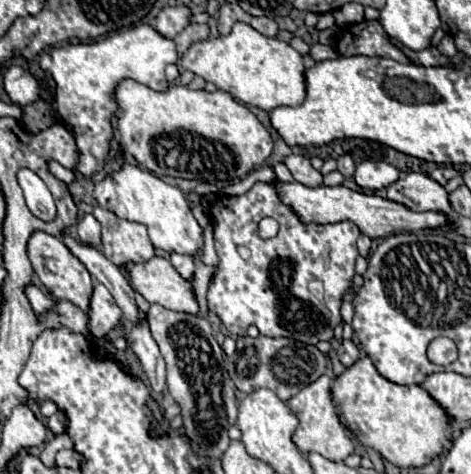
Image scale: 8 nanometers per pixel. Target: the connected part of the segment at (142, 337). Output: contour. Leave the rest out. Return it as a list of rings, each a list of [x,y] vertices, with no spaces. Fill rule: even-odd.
[[[141,313],[141,325],[133,325],[133,329],[127,333],[129,347],[137,353],[147,377],[149,387],[155,395],[155,399],[161,399],[167,383],[165,383],[165,361],[161,359],[159,347],[151,337],[151,331],[145,321],[145,313]]]

